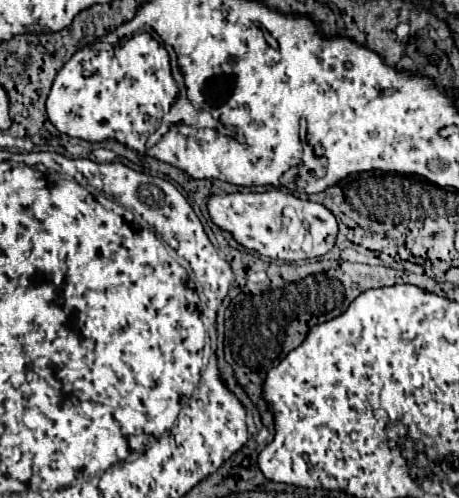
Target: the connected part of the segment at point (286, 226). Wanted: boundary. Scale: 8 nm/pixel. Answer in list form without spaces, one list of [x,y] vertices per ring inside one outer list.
[[[277,189],[265,193],[211,195],[207,205],[213,223],[227,229],[243,247],[263,257],[281,261],[315,259],[329,253],[337,239],[337,219],[329,209]]]

